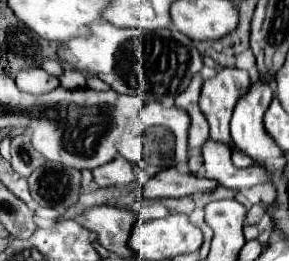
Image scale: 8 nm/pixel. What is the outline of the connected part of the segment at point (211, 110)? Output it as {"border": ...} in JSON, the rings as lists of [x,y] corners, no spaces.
{"border":[[[222,68],[212,80],[204,82],[200,108],[208,118],[210,138],[214,142],[230,144],[230,116],[240,96],[250,90],[250,84],[248,72],[238,68]]]}

